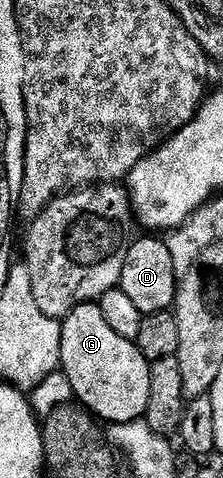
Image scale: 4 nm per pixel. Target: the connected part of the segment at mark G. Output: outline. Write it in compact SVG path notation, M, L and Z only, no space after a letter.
M96 302L80 303L61 323L60 370L71 381L76 402L106 424L130 423L148 409L151 363L134 340L121 337L107 325Z

